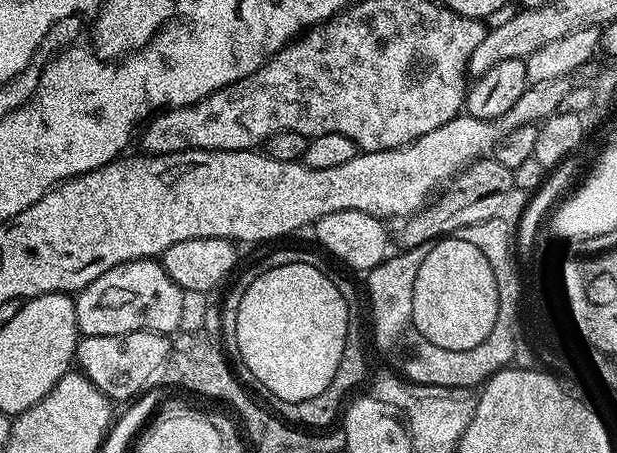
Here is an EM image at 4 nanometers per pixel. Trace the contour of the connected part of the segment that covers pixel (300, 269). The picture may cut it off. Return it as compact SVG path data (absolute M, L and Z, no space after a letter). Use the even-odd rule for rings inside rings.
M283 266L283 270L271 270L271 274L263 274L263 278L259 278L259 282L253 283L251 290L247 290L247 298L243 298L243 310L239 310L239 323L237 324L239 346L243 346L241 366L242 369L247 369L272 394L272 399L280 402L300 402L309 400L313 396L321 396L321 392L325 392L325 388L329 388L329 384L337 372L337 364L341 364L341 352L345 348L347 332L348 299L339 291L337 282L334 277L323 278L323 274L315 274L315 270L311 270L311 266Z

